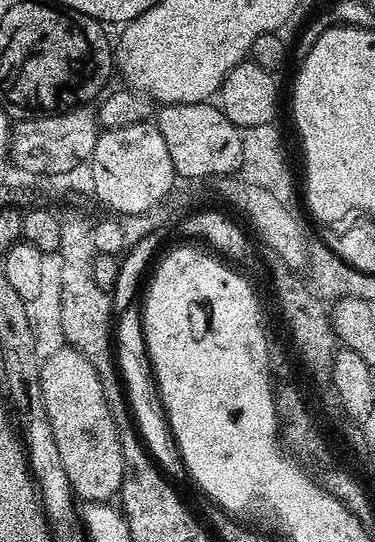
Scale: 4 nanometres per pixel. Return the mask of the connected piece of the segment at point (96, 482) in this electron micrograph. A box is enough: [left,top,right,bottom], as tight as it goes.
[40,349,125,503]

